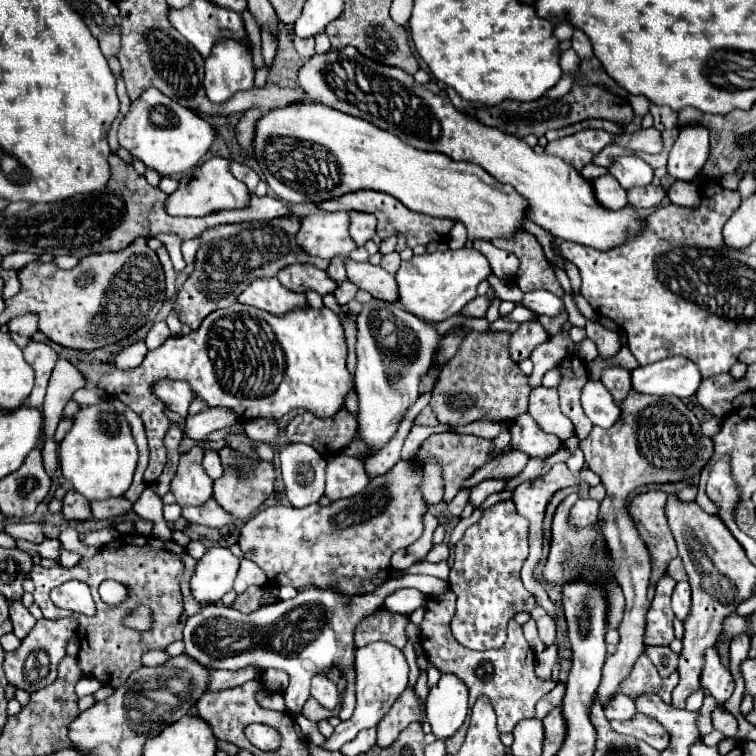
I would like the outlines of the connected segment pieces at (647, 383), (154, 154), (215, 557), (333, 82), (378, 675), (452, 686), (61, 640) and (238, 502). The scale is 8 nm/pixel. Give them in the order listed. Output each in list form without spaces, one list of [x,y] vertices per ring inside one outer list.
[[[682,356],[664,358],[648,366],[638,366],[630,374],[632,388],[642,394],[692,398],[700,386],[700,372],[696,364]]]
[[[146,88],[132,104],[118,128],[118,142],[160,176],[172,176],[194,168],[210,150],[216,130],[194,110],[180,106],[156,88]]]
[[[210,548],[202,558],[192,578],[192,594],[200,602],[220,602],[234,588],[240,570],[240,558],[228,548]]]
[[[354,46],[314,54],[298,70],[298,86],[312,100],[368,120],[418,150],[442,152],[452,160],[482,166],[498,182],[516,188],[516,192],[526,200],[528,220],[536,222],[560,240],[580,242],[596,250],[608,250],[624,244],[626,234],[640,232],[642,218],[634,208],[626,206],[616,212],[600,208],[592,196],[590,182],[584,180],[572,166],[566,166],[560,158],[534,154],[522,138],[488,128],[472,114],[456,110],[436,82],[418,84],[414,76],[402,68],[378,64],[360,54]]]
[[[372,642],[368,646],[362,646],[356,650],[356,710],[350,720],[340,722],[340,726],[334,728],[334,734],[328,738],[324,748],[328,750],[340,750],[346,742],[350,742],[360,730],[364,728],[374,728],[392,708],[396,698],[404,692],[408,686],[408,664],[402,654],[402,650],[386,644],[386,642]]]
[[[444,674],[436,686],[430,688],[430,694],[426,698],[426,720],[432,724],[432,732],[436,738],[450,738],[456,734],[456,730],[462,726],[468,712],[468,688],[466,684],[454,676]]]
[[[60,618],[60,620],[38,620],[30,634],[22,640],[20,648],[14,652],[6,652],[4,672],[10,684],[22,688],[26,692],[36,692],[48,684],[52,684],[58,676],[58,664],[66,656],[66,644],[72,636],[78,634],[76,618]]]
[[[224,446],[218,454],[222,458],[224,474],[222,474],[222,478],[218,478],[214,482],[214,498],[218,500],[218,504],[222,504],[224,510],[232,512],[240,520],[250,518],[264,504],[264,500],[274,492],[274,482],[276,482],[274,462],[244,458],[228,446]]]

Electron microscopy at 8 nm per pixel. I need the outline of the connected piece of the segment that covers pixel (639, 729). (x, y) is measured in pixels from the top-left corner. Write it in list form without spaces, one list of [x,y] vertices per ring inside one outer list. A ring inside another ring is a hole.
[[[636,714],[634,718],[626,721],[612,720],[610,725],[616,732],[636,736],[660,752],[668,746],[668,732],[664,730],[664,726],[646,714]]]

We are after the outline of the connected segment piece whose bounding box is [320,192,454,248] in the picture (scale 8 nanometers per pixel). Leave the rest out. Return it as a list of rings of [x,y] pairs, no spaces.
[[[352,192],[348,193],[348,196],[340,196],[336,200],[326,200],[324,204],[320,204],[320,208],[326,210],[326,212],[350,212],[350,210],[372,212],[378,218],[378,226],[376,226],[378,240],[384,240],[384,238],[394,236],[398,232],[404,232],[410,248],[414,248],[418,244],[428,244],[432,240],[444,240],[448,236],[450,228],[454,226],[452,220],[432,218],[428,214],[412,212],[412,210],[404,208],[404,204],[400,204],[396,198],[392,198],[389,194],[384,194],[384,192]]]

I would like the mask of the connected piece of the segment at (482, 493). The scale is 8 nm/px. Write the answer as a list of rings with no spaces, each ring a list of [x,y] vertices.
[[[484,480],[478,486],[474,486],[470,490],[470,504],[472,504],[472,508],[478,508],[490,494],[500,492],[504,488],[504,484],[506,484],[506,480]]]

